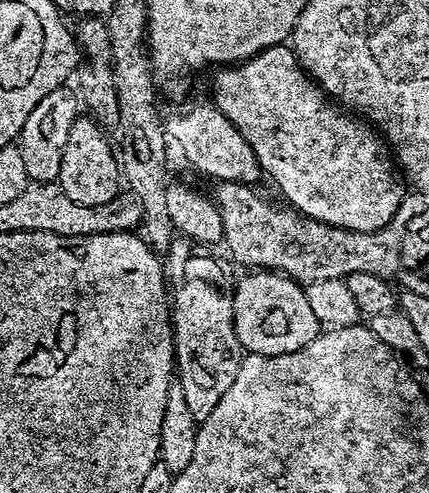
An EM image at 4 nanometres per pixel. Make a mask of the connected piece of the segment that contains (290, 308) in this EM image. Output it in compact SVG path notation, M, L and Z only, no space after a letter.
M265 269L250 273L246 280L237 284L234 292L234 323L241 334L243 348L255 355L283 355L299 351L320 334L320 324L312 305L308 305L305 290L293 279L287 279L281 273L271 273Z

